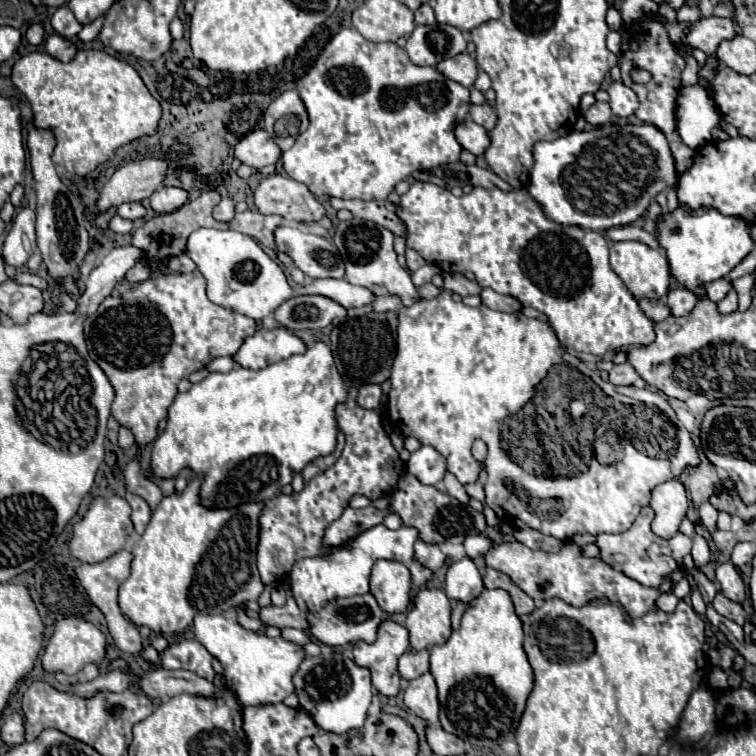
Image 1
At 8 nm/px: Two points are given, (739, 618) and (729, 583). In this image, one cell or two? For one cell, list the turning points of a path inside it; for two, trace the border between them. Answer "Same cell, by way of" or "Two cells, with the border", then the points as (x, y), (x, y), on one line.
Two cells, with the border (719, 591), (722, 594), (724, 594), (726, 598), (729, 598), (730, 600), (740, 603)

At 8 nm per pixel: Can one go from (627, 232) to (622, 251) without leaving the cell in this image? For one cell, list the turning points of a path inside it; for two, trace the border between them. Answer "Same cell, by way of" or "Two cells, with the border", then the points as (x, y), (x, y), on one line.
Two cells, with the border (610, 242), (636, 241), (642, 242), (642, 244), (646, 244), (646, 246), (650, 246), (650, 248), (655, 248), (656, 250), (659, 250), (660, 248)

